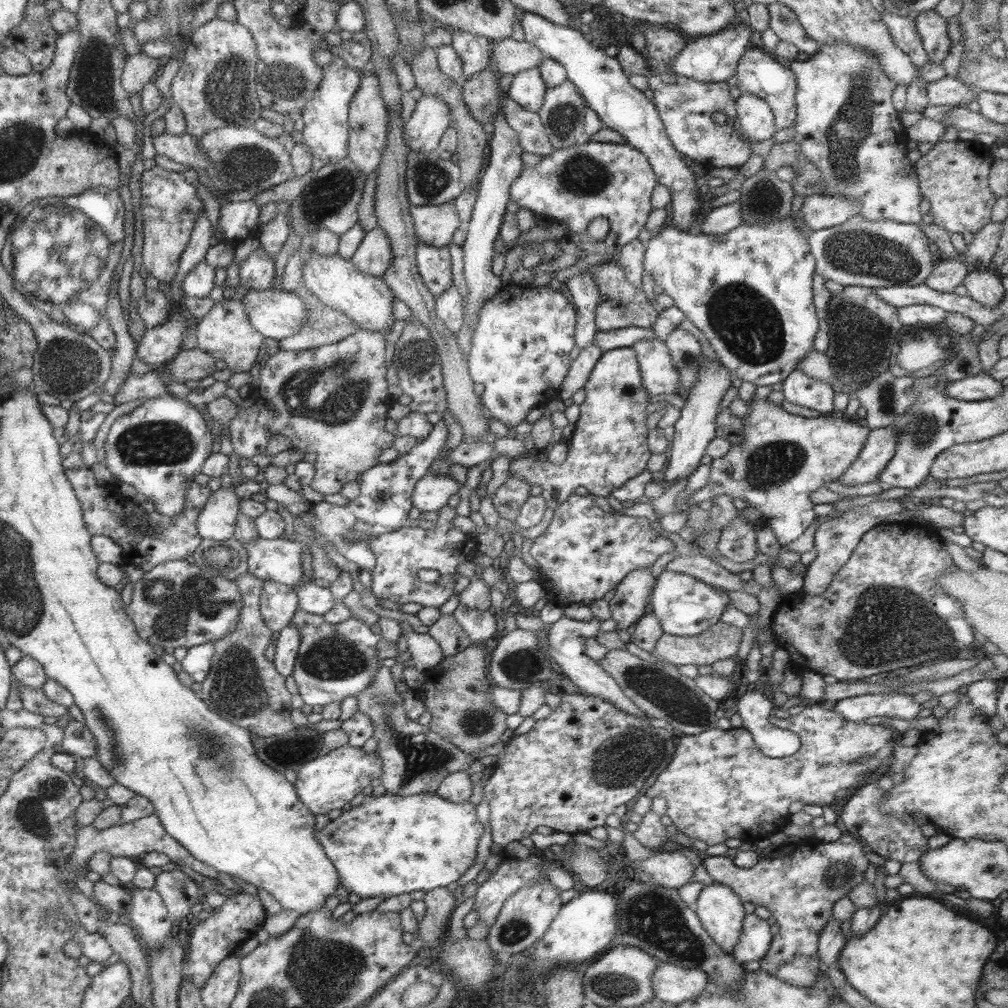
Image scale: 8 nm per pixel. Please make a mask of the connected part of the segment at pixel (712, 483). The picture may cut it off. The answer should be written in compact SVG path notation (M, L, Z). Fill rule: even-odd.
M752 396L749 403L747 416L742 419L742 443L733 444L727 454L712 459L707 484L688 496L688 504L720 494L742 498L749 507L759 510L759 520L767 521L778 544L784 546L816 518L807 495L825 482L840 478L857 458L870 428L842 414L818 418L789 414L767 398L758 400Z

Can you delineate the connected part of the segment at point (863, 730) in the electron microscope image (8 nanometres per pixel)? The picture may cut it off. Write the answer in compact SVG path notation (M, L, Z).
M810 702L810 704L803 705L802 710L797 713L797 715L791 715L788 718L780 719L771 715L768 718L768 721L777 728L787 729L793 732L799 740L800 746L797 750L797 753L791 754L790 756L784 758L768 758L763 756L761 752L755 747L755 744L752 742L752 737L750 732L745 727L734 728L730 727L729 729L722 730L721 728L711 728L709 730L704 730L700 734L695 735L679 735L680 740L675 748L675 752L671 755L671 762L664 762L666 768L661 770L661 773L658 774L657 778L651 784L651 786L646 790L646 795L649 798L654 798L654 796L661 796L667 803L667 810L665 810L665 815L671 820L671 824L675 826L677 832L685 834L690 839L702 840L707 846L713 844L721 844L726 838L739 838L742 841L751 840L762 845L765 843L766 838L771 834L781 830L783 825L788 822L789 812L788 807L790 803L799 801L803 805L819 805L825 806L831 804L831 802L838 797L844 797L851 790L855 789L857 786L875 783L877 779L870 779L871 774L877 773L876 770L880 769L882 764L889 762L893 764L893 748L894 746L901 745L901 742L898 741L897 744L893 743L892 735L900 735L896 730L890 732L885 729L881 724L865 724L863 721L851 722L841 718L840 714L837 714L833 709L823 709L819 707L819 702Z

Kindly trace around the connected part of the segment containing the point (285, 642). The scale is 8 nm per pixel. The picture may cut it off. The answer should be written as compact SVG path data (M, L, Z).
M292 624L282 628L275 641L276 649L274 650L272 663L275 670L285 678L292 676L299 641L300 636Z

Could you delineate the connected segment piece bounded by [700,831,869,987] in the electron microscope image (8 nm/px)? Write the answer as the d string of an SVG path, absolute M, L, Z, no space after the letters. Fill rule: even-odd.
M847 832L833 842L823 842L814 836L799 838L794 843L784 843L776 849L775 857L765 857L759 855L758 861L751 868L739 868L733 864L732 857L719 855L702 855L702 864L711 876L714 883L729 886L742 901L751 902L755 906L764 906L771 916L774 916L778 933L772 936L769 948L763 957L759 959L760 969L767 974L772 974L779 980L789 984L809 987L814 982L814 976L821 963L816 955L818 936L823 925L832 914L833 902L838 898L845 897L853 888L861 884L864 880L865 869L869 861L865 858L865 845L856 835Z

